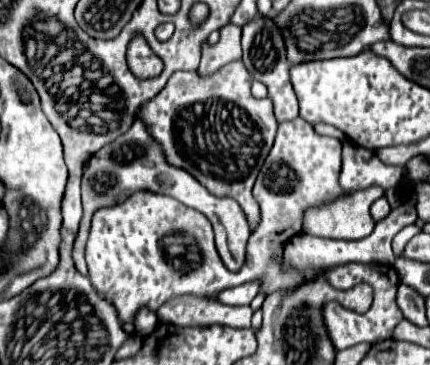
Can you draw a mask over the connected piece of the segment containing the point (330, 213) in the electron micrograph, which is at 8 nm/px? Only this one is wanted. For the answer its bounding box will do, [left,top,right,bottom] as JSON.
[305,186,383,240]

